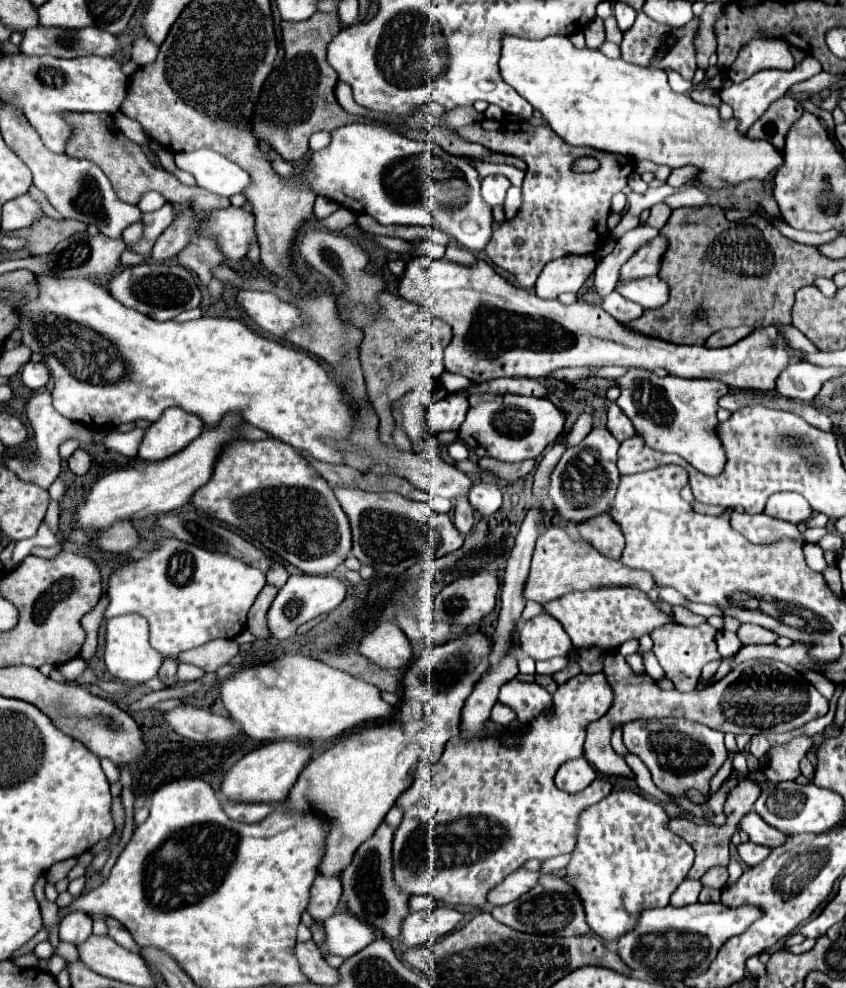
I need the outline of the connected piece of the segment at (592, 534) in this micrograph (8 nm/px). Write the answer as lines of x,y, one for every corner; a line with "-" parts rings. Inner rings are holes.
608,514
588,518
588,522
578,522
576,530
584,540
592,542
594,548
604,556
620,558
624,550
624,536
622,530
616,526
616,522
612,522

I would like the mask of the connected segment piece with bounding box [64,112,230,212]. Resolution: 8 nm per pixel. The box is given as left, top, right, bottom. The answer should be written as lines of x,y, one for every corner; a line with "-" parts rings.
72,112
72,114
64,114
64,120
72,126
72,136
66,144
66,154
80,154
80,158
88,158
88,160
96,162
96,166
100,166
100,170
108,176
116,196
122,202
138,204
142,194
146,194
150,190
156,190
166,200
170,200
172,204
192,204
196,212
206,212
206,210
228,208
230,206
228,198
216,196
216,194
212,194
204,188
198,188
198,186
186,186
174,174
170,174
168,170
154,168
152,162
142,152
142,148
138,144
130,142
114,126
110,114
92,114
92,112
76,114
76,112

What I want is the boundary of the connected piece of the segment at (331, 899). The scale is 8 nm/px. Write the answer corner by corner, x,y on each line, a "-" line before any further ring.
318,874
318,878
312,884
312,894
308,904
310,916
314,920
324,922
328,916
334,914
338,900
340,900
340,878

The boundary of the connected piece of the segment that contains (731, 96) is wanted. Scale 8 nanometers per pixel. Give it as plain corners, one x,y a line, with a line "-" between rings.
807,55
804,60
802,60
802,64
798,64
798,66
796,66
794,70
790,70
790,72
782,72
782,70
764,70
764,72
758,72
758,74
754,74
752,78
740,82
740,84
732,84
730,88
720,90
720,98
722,98
722,100
730,100
728,106
732,106
732,110
734,110
734,118
738,120
738,130
740,130
740,132
746,132
746,130
764,114
764,110
766,110
774,100
782,98
782,96
790,90
790,86
794,86
796,82
804,82
804,80
816,76
816,74
821,71
822,66
820,62
813,56

